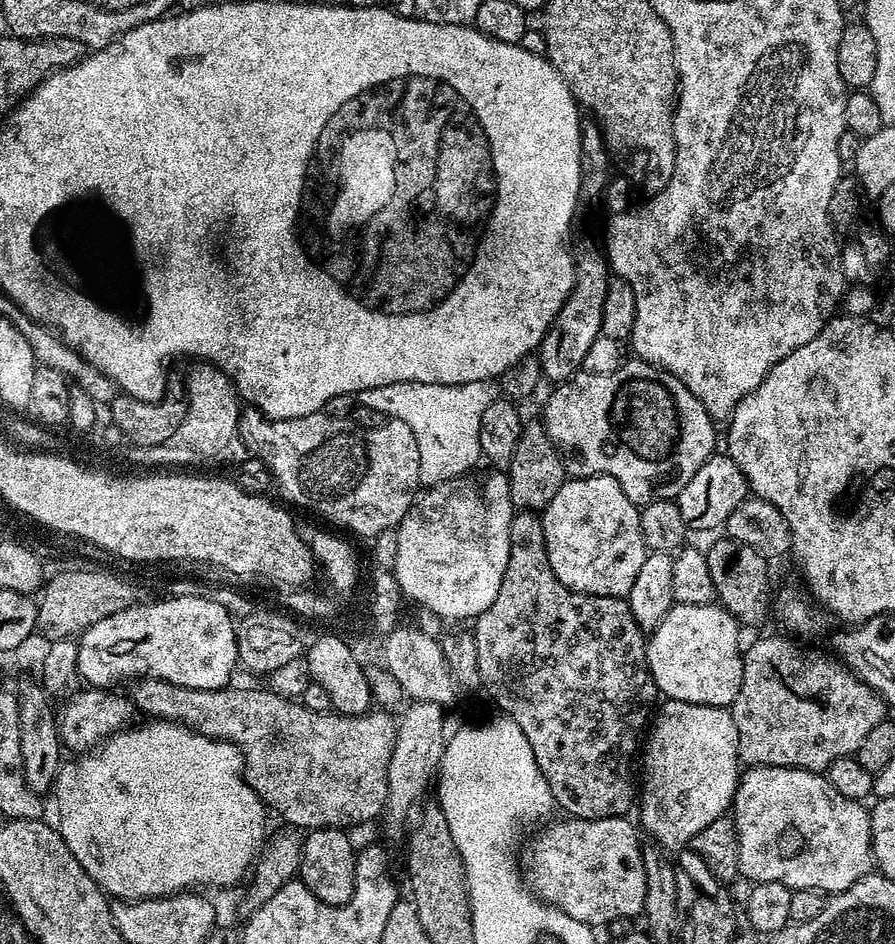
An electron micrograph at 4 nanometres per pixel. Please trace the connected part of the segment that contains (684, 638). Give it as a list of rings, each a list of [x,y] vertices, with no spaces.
[[[715,603],[706,606],[690,606],[676,604],[670,610],[663,623],[651,633],[647,641],[648,669],[657,689],[665,692],[668,700],[681,700],[691,704],[705,704],[711,708],[728,708],[738,698],[740,687],[744,681],[744,658],[742,644],[740,648],[740,632],[742,625],[724,608]]]

